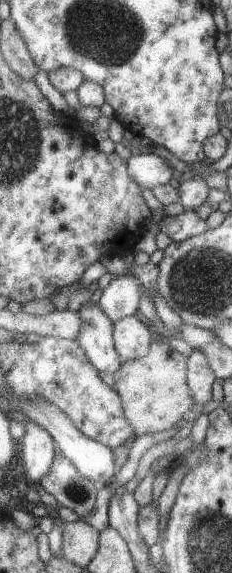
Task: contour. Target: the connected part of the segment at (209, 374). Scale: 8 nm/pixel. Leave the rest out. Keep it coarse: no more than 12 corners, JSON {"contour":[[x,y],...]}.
{"contour":[[194,349],[186,361],[192,397],[212,400],[216,373],[206,355]]}

